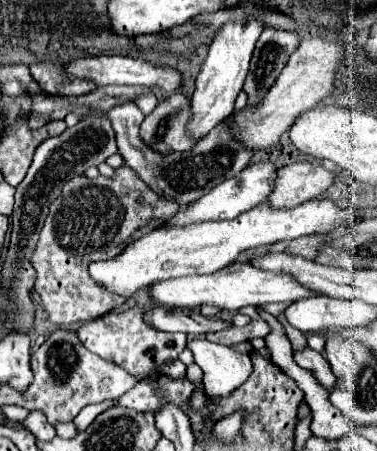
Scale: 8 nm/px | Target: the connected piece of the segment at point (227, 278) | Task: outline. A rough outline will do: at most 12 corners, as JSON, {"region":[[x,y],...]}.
{"region":[[234,262],[152,284],[168,308],[240,310],[314,292],[294,276]]}

